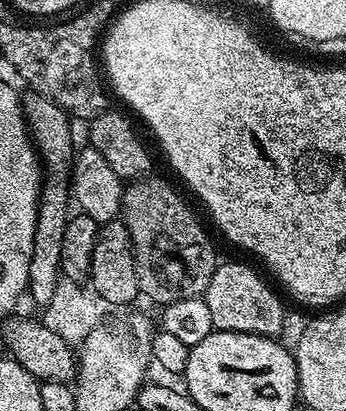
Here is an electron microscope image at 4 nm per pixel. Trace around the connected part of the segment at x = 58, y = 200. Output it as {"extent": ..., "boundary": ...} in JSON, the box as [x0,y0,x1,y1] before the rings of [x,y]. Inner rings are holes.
{"extent":[22,91,74,306],"boundary":[[[29,91],[23,97],[22,107],[24,119],[28,126],[28,135],[32,137],[32,145],[40,158],[46,175],[42,180],[40,200],[36,204],[36,229],[32,239],[32,257],[28,263],[28,287],[40,306],[47,306],[55,297],[61,283],[60,259],[62,258],[62,234],[66,234],[66,226],[70,219],[70,169],[74,159],[72,148],[72,128],[68,125],[69,113],[50,102],[45,96]]]}

